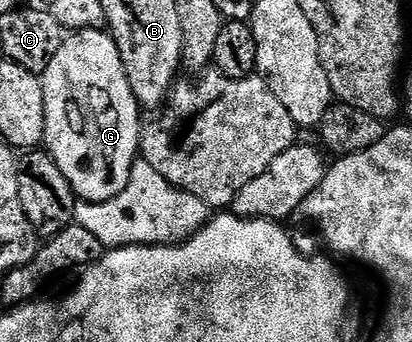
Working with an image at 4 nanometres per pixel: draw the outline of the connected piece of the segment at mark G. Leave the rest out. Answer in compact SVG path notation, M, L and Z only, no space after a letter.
M80 29L77 33L64 36L41 80L45 91L43 145L57 167L61 167L61 175L65 175L76 198L80 202L108 201L125 191L131 169L140 156L141 106L133 95L133 87L123 70L117 43L110 33L103 29Z

